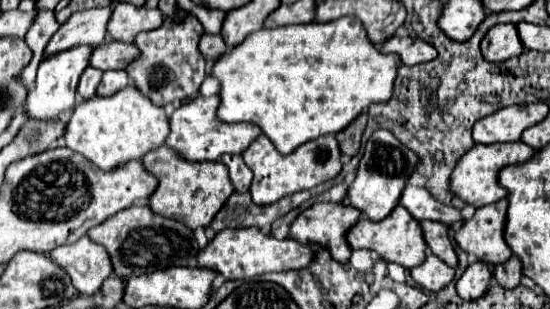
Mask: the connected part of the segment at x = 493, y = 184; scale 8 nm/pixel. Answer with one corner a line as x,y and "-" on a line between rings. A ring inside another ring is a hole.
518,141
518,143
508,143
508,145
476,145
472,147
456,165
456,169
452,171
450,177
450,189
464,199
466,203
474,205
474,207
484,207
488,203
496,203
500,199
508,197
508,191
498,183
498,173
500,169
508,167
508,165
520,165
530,161
530,157
534,157
534,149
528,147
526,143

